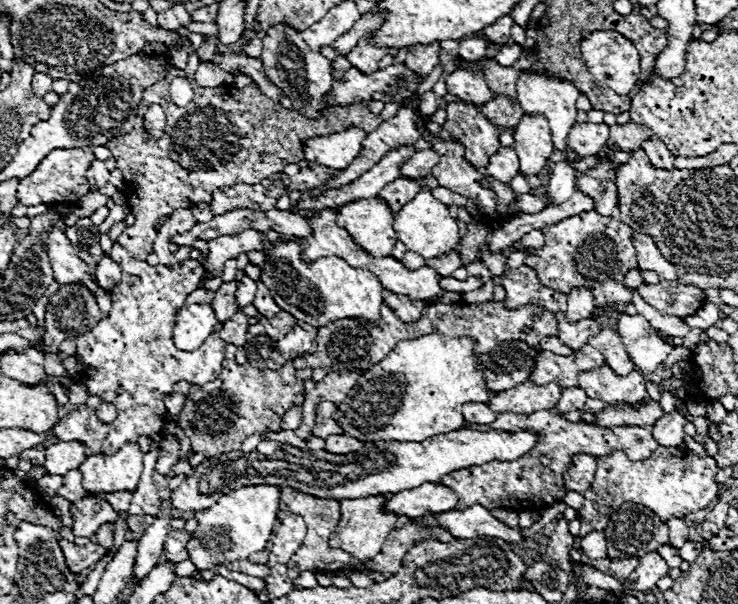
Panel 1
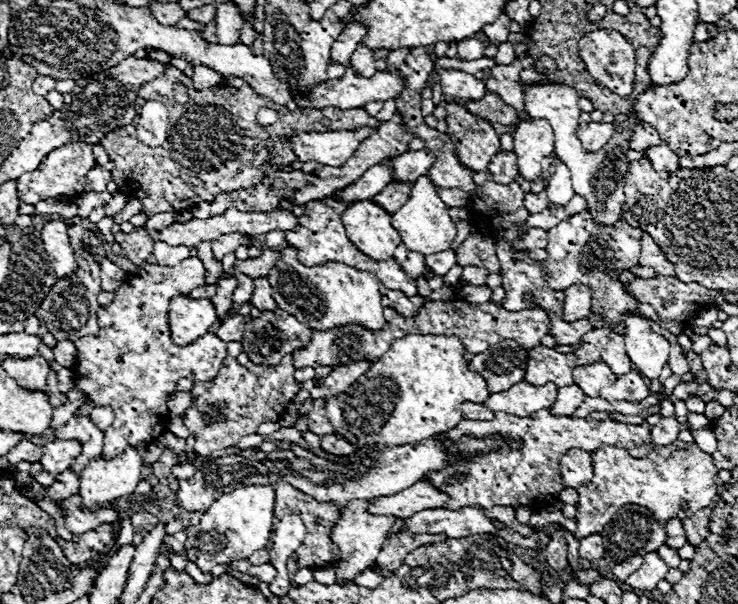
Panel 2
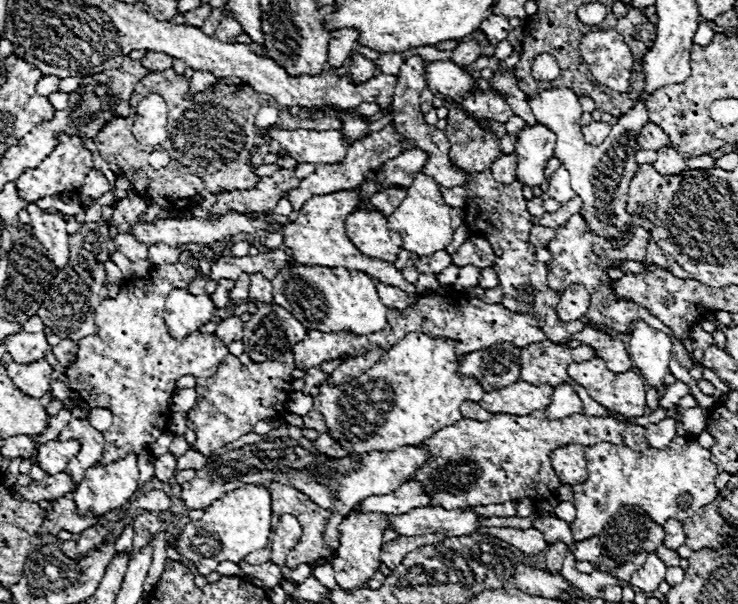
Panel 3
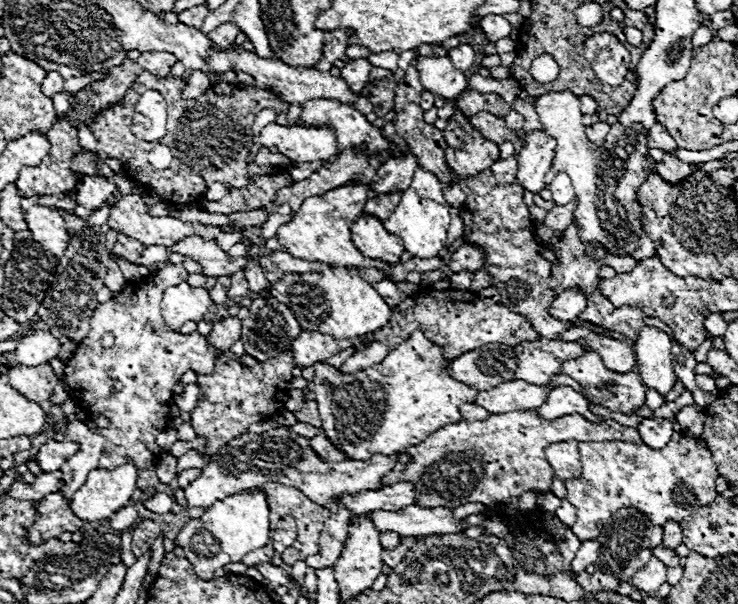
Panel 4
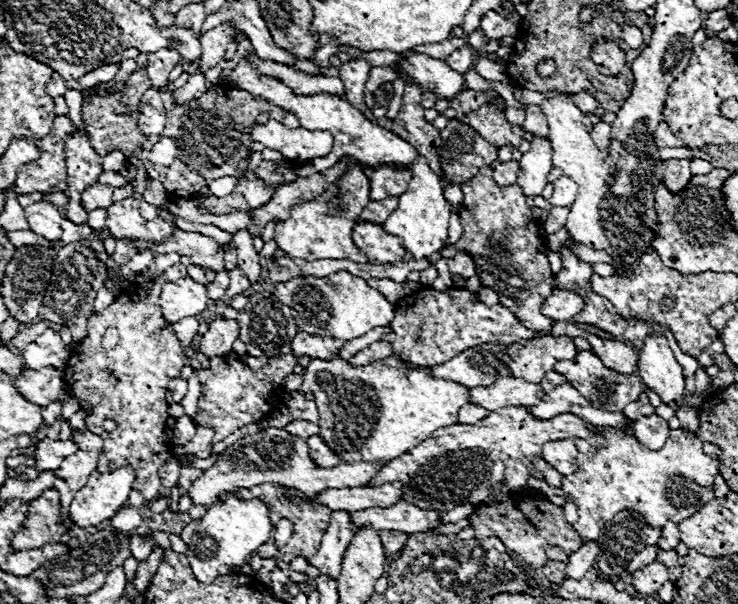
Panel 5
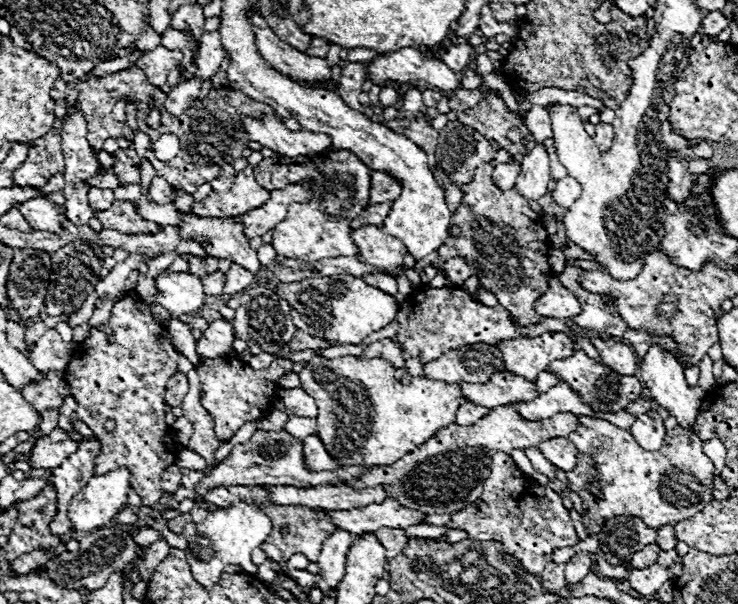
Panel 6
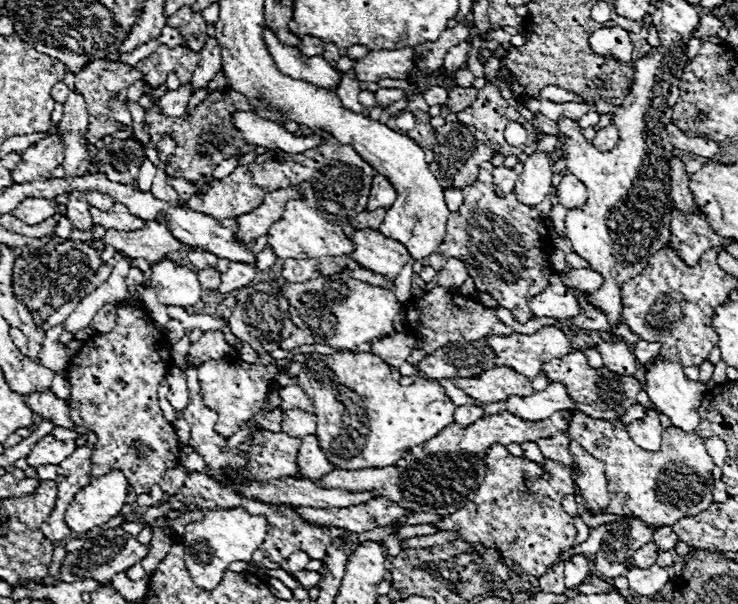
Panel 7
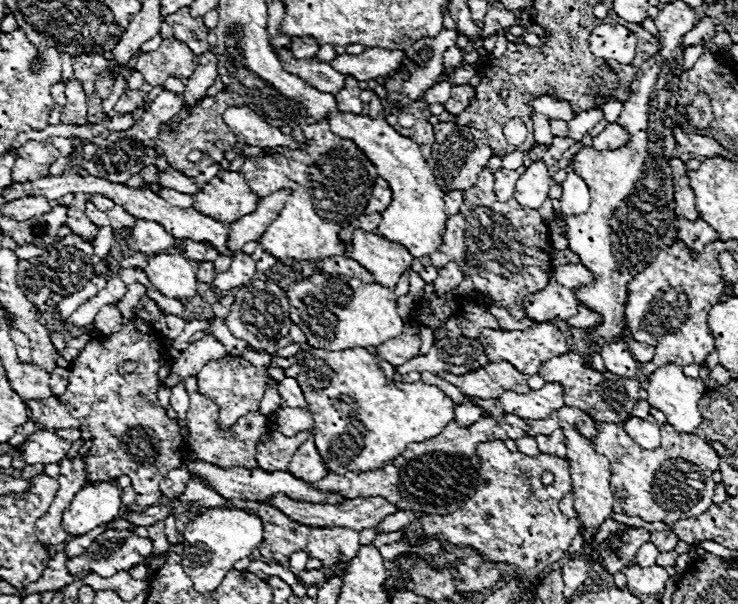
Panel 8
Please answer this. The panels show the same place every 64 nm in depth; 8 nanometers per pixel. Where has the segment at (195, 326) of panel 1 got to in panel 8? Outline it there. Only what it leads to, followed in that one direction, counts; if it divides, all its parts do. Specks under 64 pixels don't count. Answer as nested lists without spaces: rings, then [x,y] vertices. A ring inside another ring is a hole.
[[[158,254],[158,256],[152,256],[146,260],[148,266],[144,268],[150,284],[160,292],[164,294],[166,298],[176,298],[176,300],[184,300],[184,298],[190,298],[196,294],[198,290],[198,280],[196,280],[196,274],[190,266],[190,262],[180,256],[180,254]]]

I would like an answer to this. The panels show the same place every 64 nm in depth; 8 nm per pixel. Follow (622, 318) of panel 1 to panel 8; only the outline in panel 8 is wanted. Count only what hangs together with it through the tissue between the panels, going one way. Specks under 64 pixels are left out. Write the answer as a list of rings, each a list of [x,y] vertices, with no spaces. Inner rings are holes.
[[[666,364],[656,368],[650,376],[648,376],[648,402],[650,406],[662,410],[668,418],[668,424],[672,424],[676,430],[680,430],[680,434],[690,434],[694,432],[700,424],[702,424],[702,416],[698,412],[698,402],[706,392],[706,386],[702,380],[694,380],[684,376],[682,368],[676,364]]]

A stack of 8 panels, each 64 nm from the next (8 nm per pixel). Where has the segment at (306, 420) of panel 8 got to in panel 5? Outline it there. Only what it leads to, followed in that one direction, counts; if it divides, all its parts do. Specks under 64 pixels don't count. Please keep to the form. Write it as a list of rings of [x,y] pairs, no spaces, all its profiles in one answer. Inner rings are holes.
[[[294,420],[286,426],[286,430],[290,430],[290,434],[296,434],[300,438],[310,438],[312,434],[318,434],[318,426],[306,420]]]

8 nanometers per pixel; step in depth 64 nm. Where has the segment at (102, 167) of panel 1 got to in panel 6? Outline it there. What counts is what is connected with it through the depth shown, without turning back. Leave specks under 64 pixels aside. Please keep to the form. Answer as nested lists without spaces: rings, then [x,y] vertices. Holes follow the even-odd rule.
[[[92,188],[88,192],[88,204],[90,204],[92,210],[104,210],[104,208],[112,206],[112,202],[114,202],[114,194],[110,190],[102,192],[98,188]]]

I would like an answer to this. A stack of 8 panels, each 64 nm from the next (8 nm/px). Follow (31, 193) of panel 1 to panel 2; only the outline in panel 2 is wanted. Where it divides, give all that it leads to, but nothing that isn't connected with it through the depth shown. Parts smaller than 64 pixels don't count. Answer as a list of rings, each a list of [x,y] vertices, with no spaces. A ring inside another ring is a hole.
[[[72,142],[72,146],[62,146],[52,150],[32,174],[24,174],[24,178],[18,178],[18,198],[24,204],[38,204],[40,200],[46,198],[56,198],[56,196],[78,196],[84,192],[86,186],[86,172],[96,166],[92,148],[84,142]]]

